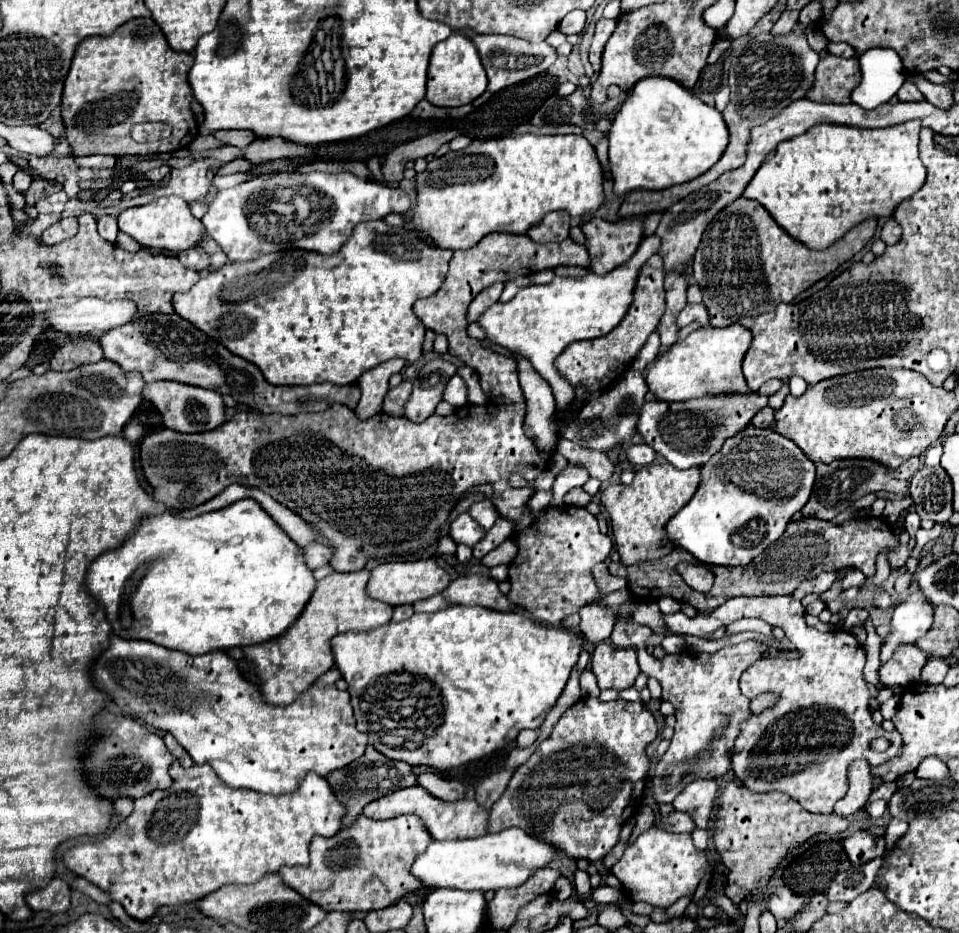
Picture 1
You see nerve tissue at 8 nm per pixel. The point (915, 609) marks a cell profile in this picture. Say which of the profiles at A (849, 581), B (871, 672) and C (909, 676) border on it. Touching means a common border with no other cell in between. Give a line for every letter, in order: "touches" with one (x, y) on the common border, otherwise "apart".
A: apart
B: touches (879, 654)
C: touches (895, 650)

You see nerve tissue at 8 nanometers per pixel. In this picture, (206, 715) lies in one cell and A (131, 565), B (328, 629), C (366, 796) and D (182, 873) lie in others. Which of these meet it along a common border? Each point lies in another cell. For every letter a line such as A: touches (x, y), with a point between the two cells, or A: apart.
A: touches (167, 647)
B: touches (280, 704)
C: touches (350, 762)
D: touches (256, 790)

